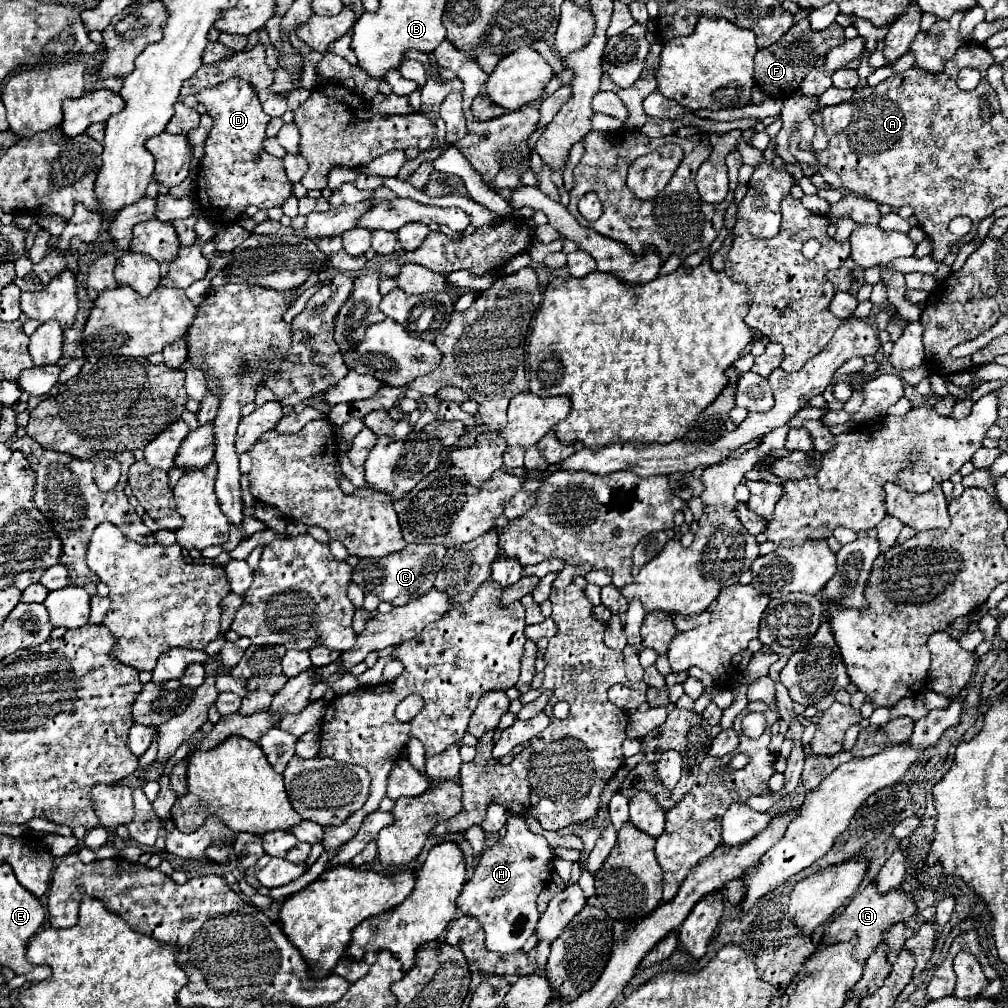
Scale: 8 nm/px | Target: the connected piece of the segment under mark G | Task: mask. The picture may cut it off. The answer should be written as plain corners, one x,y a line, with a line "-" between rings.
870,883
862,893
858,893
848,905
846,909
834,917
834,921
828,925
828,929
822,935
822,943
824,945
834,945
840,941
850,941
852,937
858,937
858,943
854,947
854,959
858,963
866,963
866,959
876,951
876,947
880,943
884,943
882,933
886,929
890,929
892,925
912,917
916,913
916,903
912,901
912,897
908,893
904,893
902,889
892,889
892,893
886,895
878,895
876,893
876,885

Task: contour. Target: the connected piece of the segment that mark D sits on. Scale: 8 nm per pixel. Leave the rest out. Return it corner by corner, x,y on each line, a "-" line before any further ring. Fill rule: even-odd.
234,77
218,87
200,91
196,99
214,119
198,173
198,203
202,213
216,225
226,225
244,215
248,205
258,209
282,207
292,195
292,183
284,173
282,159
264,151
262,143
270,117
262,111
256,91
248,87
246,81

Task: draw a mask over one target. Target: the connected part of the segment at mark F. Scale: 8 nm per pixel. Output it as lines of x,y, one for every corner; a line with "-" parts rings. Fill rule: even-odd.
800,19
798,23
792,25
792,29
788,29
790,33
784,33
784,37
780,41
776,41
774,45
760,49
756,53
754,59
754,79
756,85
768,95
768,97
776,97
776,99
786,99
790,95
794,95
794,91
798,91
802,79
814,69
820,67
828,55
828,51
840,43
844,43
844,27
840,27
838,23
830,25
824,31
814,31
808,23
808,19

